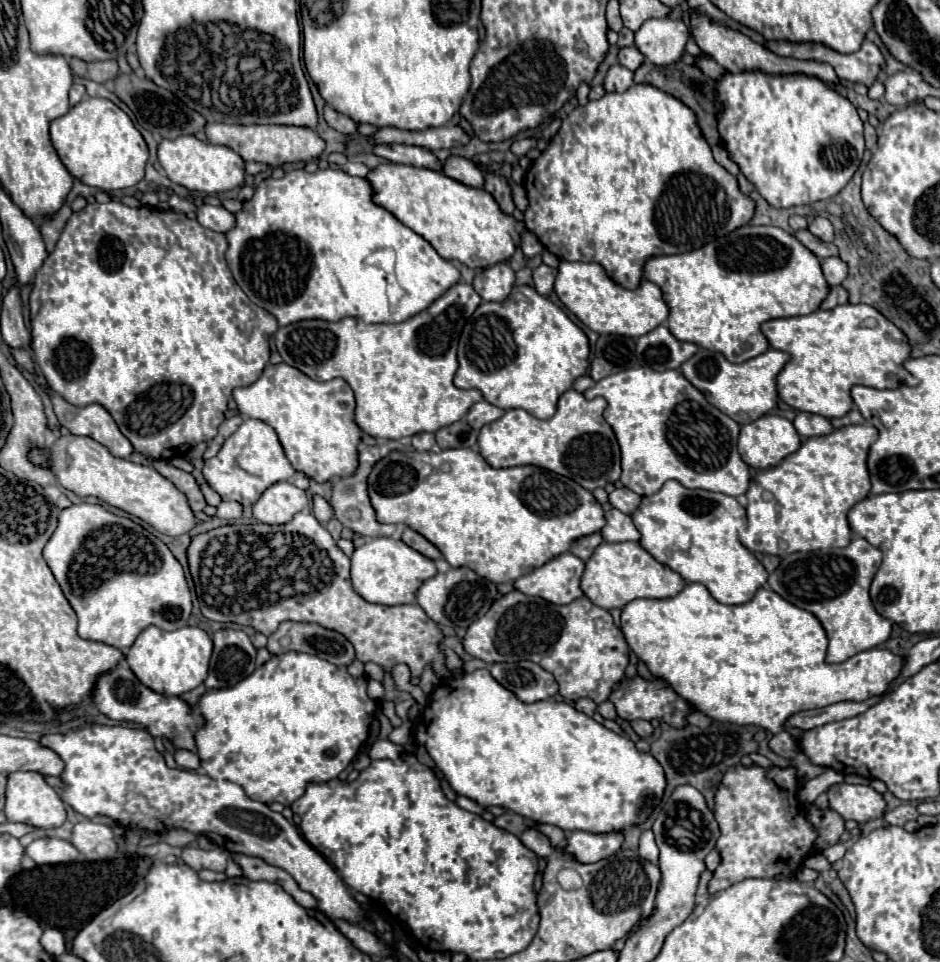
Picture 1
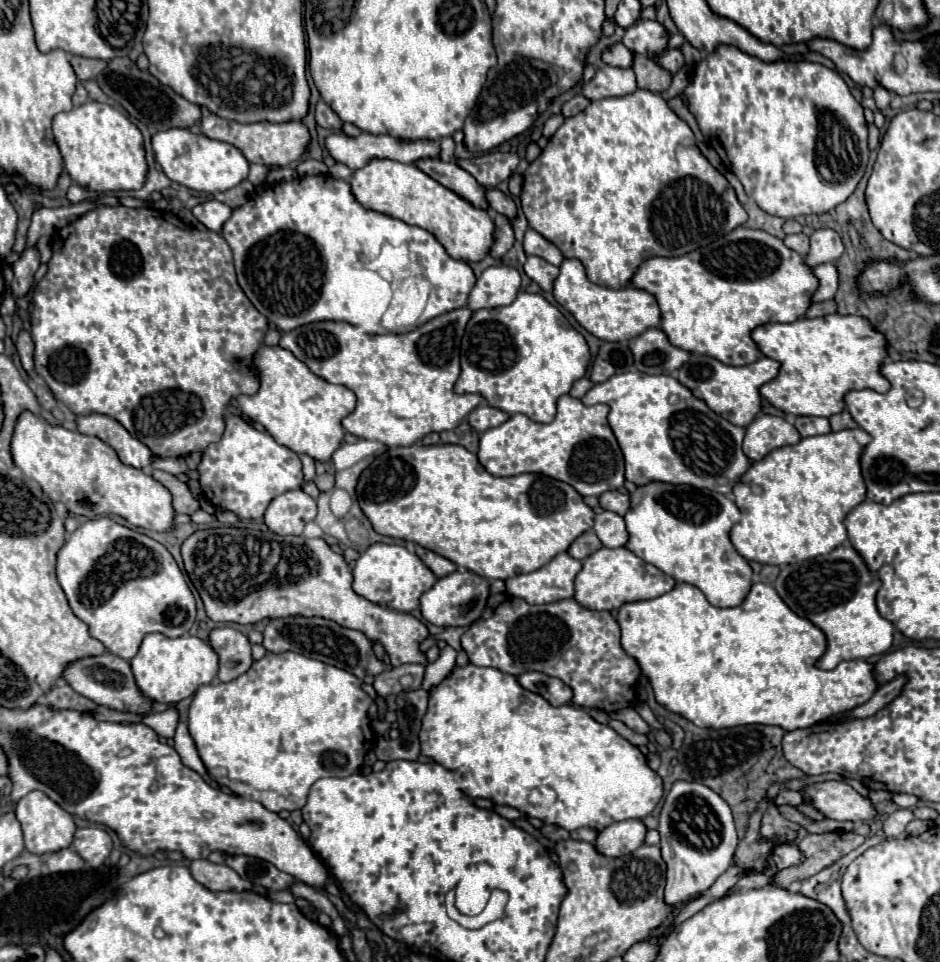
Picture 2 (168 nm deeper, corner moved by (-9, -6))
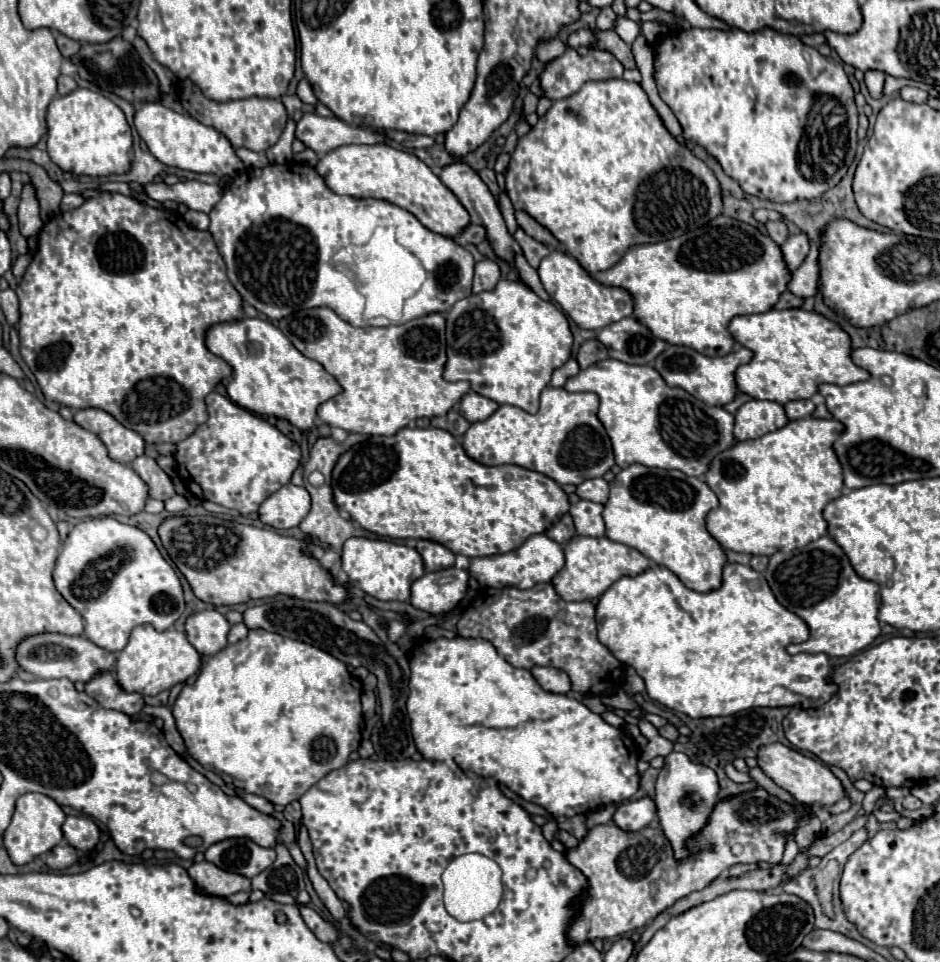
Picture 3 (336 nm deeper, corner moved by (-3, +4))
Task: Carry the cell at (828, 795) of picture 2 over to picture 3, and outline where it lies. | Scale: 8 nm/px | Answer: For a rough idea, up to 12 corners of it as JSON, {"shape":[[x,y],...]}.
{"shape":[[784,744],[758,748],[758,766],[798,802],[844,796],[832,770]]}

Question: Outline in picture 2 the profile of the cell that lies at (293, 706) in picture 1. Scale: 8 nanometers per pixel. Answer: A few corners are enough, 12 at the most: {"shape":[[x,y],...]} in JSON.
{"shape":[[266,654],[188,714],[218,784],[272,812],[358,772],[362,682]]}

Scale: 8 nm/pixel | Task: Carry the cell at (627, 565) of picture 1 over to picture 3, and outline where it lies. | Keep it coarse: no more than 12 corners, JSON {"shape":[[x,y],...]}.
{"shape":[[576,534],[552,586],[566,602],[598,600],[650,566],[638,550]]}

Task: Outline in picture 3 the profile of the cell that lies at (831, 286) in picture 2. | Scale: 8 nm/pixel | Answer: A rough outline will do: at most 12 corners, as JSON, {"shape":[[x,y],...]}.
{"shape":[[818,246],[792,272],[788,290],[808,298],[818,292]]}

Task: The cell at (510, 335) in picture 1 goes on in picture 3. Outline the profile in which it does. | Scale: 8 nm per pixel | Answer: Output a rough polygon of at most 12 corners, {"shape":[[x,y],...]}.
{"shape":[[522,282],[446,312],[444,380],[538,412],[572,332]]}

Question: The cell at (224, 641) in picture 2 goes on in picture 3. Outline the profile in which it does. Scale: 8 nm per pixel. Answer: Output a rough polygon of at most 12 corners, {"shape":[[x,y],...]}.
{"shape":[[218,610],[186,618],[188,642],[214,656],[228,642],[230,624]]}

